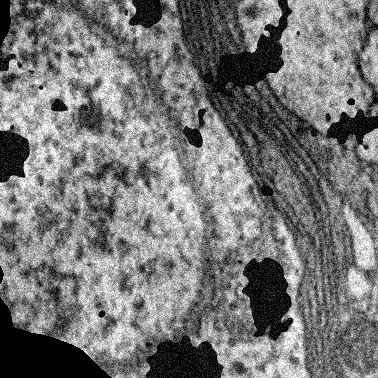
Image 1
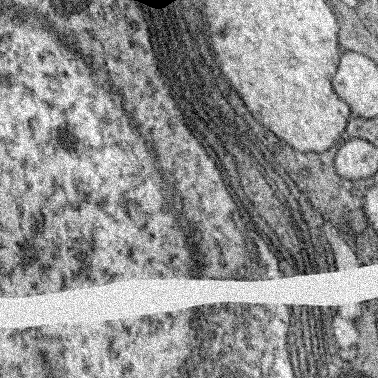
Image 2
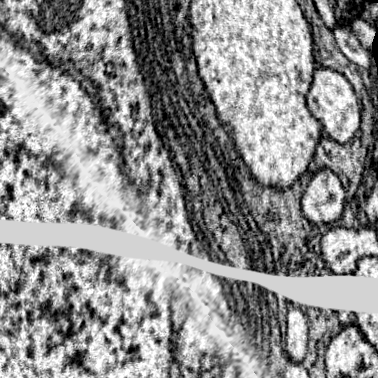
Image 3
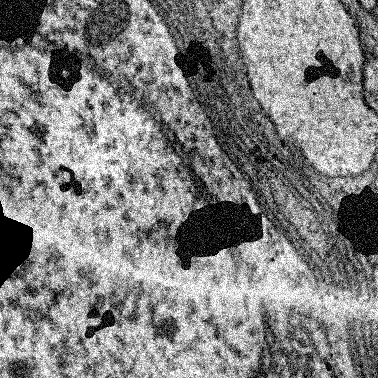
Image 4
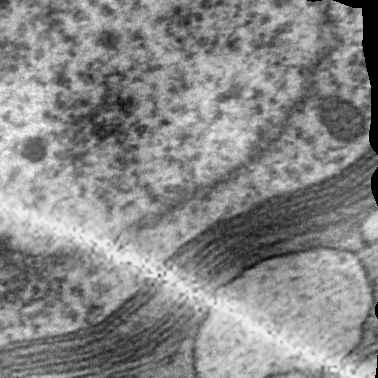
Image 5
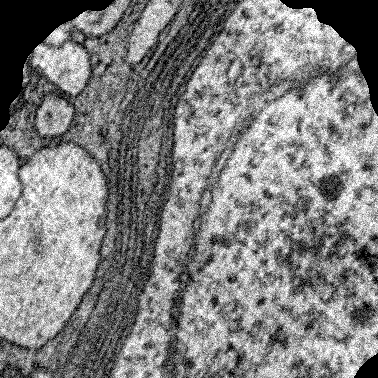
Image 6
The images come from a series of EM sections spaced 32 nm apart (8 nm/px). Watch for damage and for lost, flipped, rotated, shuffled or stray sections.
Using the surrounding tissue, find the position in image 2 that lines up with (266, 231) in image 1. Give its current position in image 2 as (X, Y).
(249, 258)

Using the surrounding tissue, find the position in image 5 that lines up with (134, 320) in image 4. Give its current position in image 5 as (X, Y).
(44, 117)

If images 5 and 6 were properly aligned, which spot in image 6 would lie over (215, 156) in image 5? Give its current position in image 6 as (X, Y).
(201, 314)

